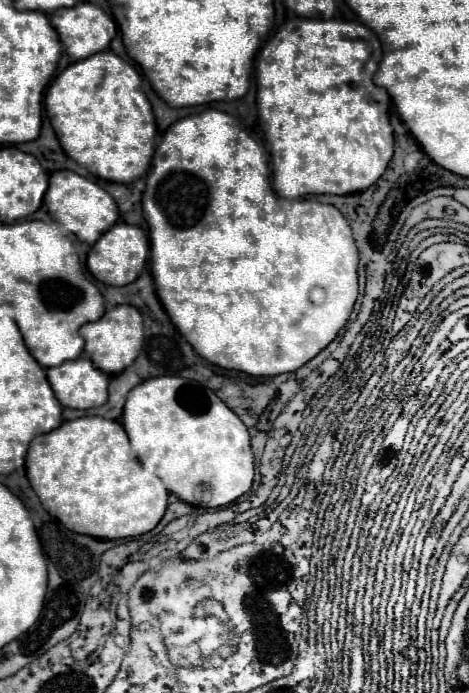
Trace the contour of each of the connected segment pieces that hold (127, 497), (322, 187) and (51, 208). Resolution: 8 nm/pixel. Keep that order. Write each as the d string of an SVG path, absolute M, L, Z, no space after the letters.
M82 416L70 422L62 422L56 430L44 436L36 436L26 454L25 469L46 512L60 520L68 530L92 538L122 540L146 534L156 528L168 506L168 490L164 482L156 474L150 474L142 468L130 450L130 442L122 424L102 416Z
M292 18L280 26L280 30L272 36L260 50L258 58L258 112L264 122L266 142L270 142L270 164L272 164L272 180L276 194L282 198L304 198L317 194L354 194L370 188L386 170L392 152L394 152L394 132L388 120L390 96L384 88L376 88L372 76L378 64L372 58L382 58L382 46L376 40L376 34L362 24L356 22L338 22L338 20L310 20L310 18Z
M58 170L50 174L50 186L44 194L44 202L52 220L56 220L64 230L76 234L78 240L88 244L94 244L108 228L112 228L112 224L118 222L118 208L112 196L92 180L70 170Z

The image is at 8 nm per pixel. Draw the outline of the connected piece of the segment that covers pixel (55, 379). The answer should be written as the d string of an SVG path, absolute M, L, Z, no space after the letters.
M88 358L48 368L48 382L60 404L68 408L98 408L108 400L110 376L100 372Z

